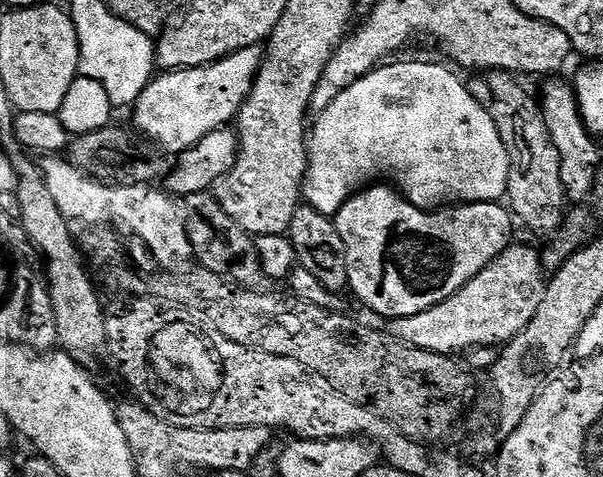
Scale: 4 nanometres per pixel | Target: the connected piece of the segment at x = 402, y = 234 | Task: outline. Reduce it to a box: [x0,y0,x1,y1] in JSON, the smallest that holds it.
[333,186,513,318]

